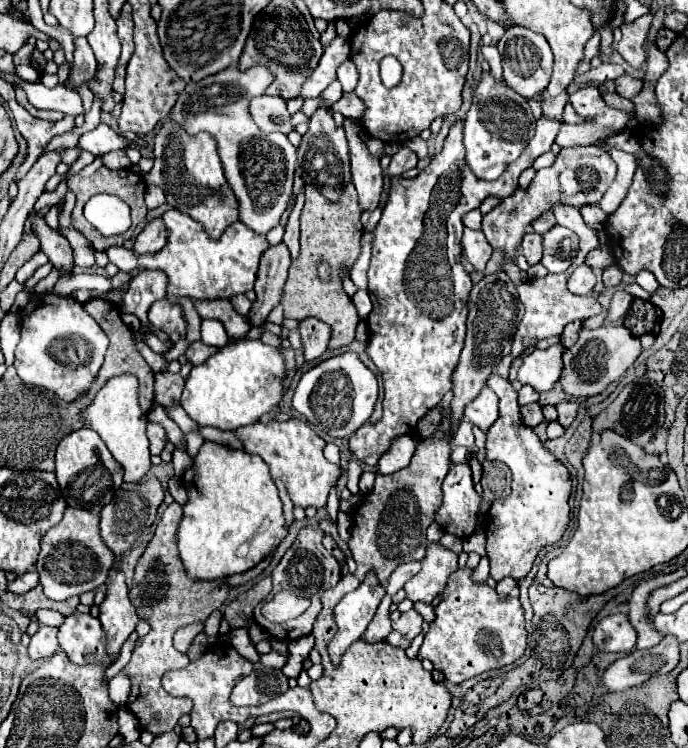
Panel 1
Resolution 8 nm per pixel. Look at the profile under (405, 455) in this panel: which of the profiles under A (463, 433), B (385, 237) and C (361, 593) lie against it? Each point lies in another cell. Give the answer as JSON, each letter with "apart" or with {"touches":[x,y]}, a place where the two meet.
{"A":"apart","B":{"touches":[389,444]},"C":"apart"}

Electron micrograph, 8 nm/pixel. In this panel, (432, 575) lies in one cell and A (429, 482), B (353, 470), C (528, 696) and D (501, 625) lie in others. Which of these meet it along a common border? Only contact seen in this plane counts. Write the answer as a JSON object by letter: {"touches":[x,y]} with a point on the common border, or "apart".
{"A":{"touches":[424,552]},"B":"apart","C":"apart","D":{"touches":[448,580]}}

